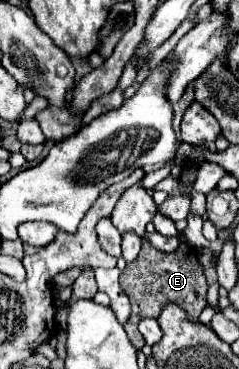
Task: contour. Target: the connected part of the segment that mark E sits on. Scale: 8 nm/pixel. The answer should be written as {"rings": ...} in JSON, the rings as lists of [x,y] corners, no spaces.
{"rings":[[[143,237],[141,253],[133,263],[129,263],[121,271],[119,285],[131,299],[131,317],[129,317],[129,323],[125,325],[125,331],[135,349],[141,349],[145,345],[145,341],[137,329],[139,321],[145,317],[153,317],[153,319],[159,317],[163,305],[167,305],[167,303],[181,305],[181,309],[187,313],[187,317],[193,323],[197,321],[199,313],[207,307],[207,301],[205,301],[207,281],[205,281],[203,265],[199,263],[197,253],[187,245],[181,245],[173,253],[161,253],[161,251],[153,249],[153,245],[149,245],[149,241],[145,241],[145,237]]]}

